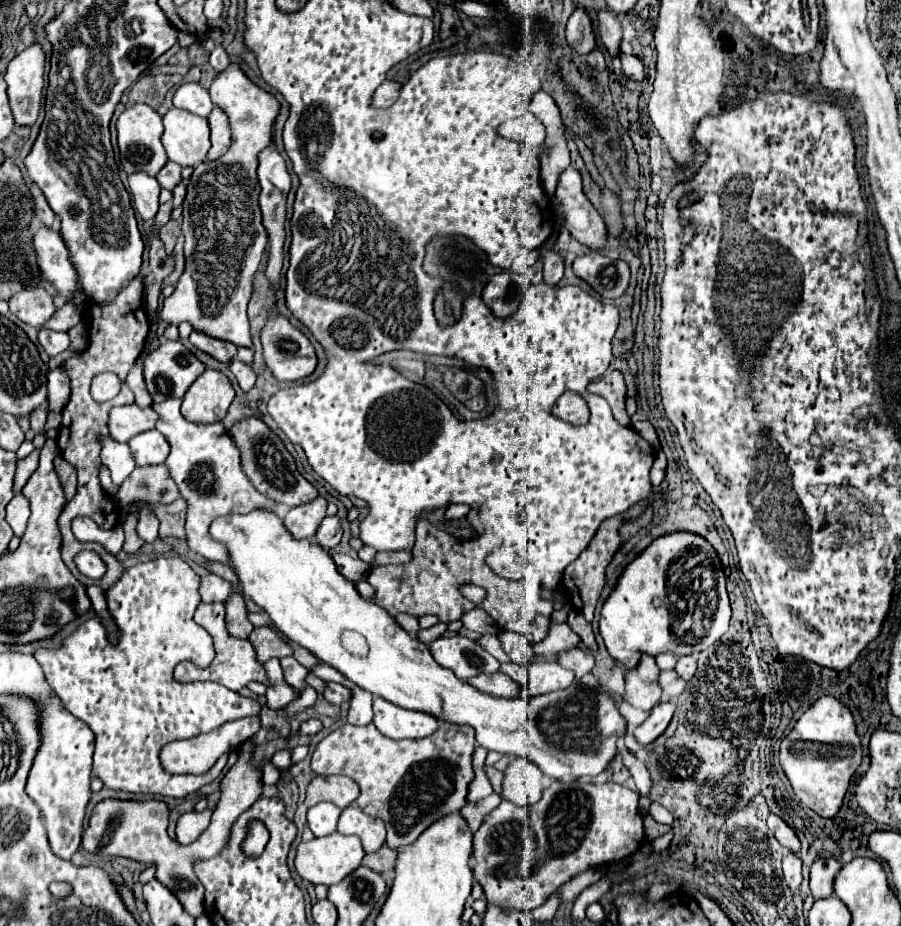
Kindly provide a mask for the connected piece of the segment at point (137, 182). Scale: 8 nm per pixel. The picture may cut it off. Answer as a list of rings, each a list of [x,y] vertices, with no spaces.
[[[144,172],[128,176],[128,184],[132,190],[132,200],[136,212],[142,216],[142,220],[152,220],[158,212],[158,194],[160,184],[152,176],[144,176]]]

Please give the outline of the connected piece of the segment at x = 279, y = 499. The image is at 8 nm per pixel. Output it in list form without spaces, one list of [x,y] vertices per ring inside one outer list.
[[[246,416],[240,422],[236,422],[228,430],[228,434],[234,440],[236,448],[240,450],[244,474],[248,476],[248,480],[252,482],[252,486],[258,492],[262,492],[276,504],[284,504],[290,508],[306,504],[318,496],[318,490],[296,470],[296,462],[294,462],[292,454],[284,448],[280,436],[276,432],[272,432],[260,418]]]

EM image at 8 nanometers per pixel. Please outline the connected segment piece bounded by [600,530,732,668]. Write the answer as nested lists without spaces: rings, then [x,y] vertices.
[[[676,530],[670,534],[664,534],[660,538],[656,538],[646,550],[642,550],[620,574],[614,590],[610,592],[610,596],[606,598],[602,612],[600,612],[600,634],[606,640],[606,648],[610,652],[610,656],[614,656],[614,660],[620,660],[626,664],[626,668],[634,668],[640,660],[640,654],[650,654],[650,656],[658,656],[662,652],[674,652],[676,656],[682,654],[690,654],[690,646],[682,644],[676,640],[676,636],[672,634],[672,626],[670,626],[670,608],[668,604],[664,604],[666,596],[668,596],[668,588],[666,588],[666,580],[668,580],[668,568],[670,564],[692,552],[692,550],[702,550],[710,560],[712,566],[716,570],[716,578],[718,578],[718,608],[712,616],[712,630],[710,634],[704,638],[706,642],[722,638],[728,630],[730,624],[730,598],[726,592],[726,576],[724,576],[724,568],[722,562],[716,554],[716,550],[712,548],[712,544],[702,538],[696,532],[684,532],[684,530]]]

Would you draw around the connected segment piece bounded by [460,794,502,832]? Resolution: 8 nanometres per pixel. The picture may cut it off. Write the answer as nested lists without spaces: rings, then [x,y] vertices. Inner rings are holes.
[[[490,794],[490,796],[486,796],[486,798],[480,800],[480,802],[468,802],[468,804],[460,810],[460,814],[462,814],[464,820],[468,822],[470,830],[476,832],[476,830],[480,828],[482,820],[484,820],[500,802],[502,802],[500,794]]]

